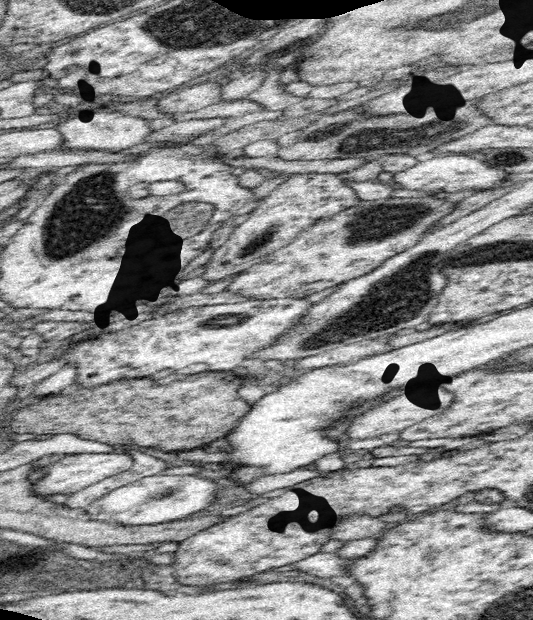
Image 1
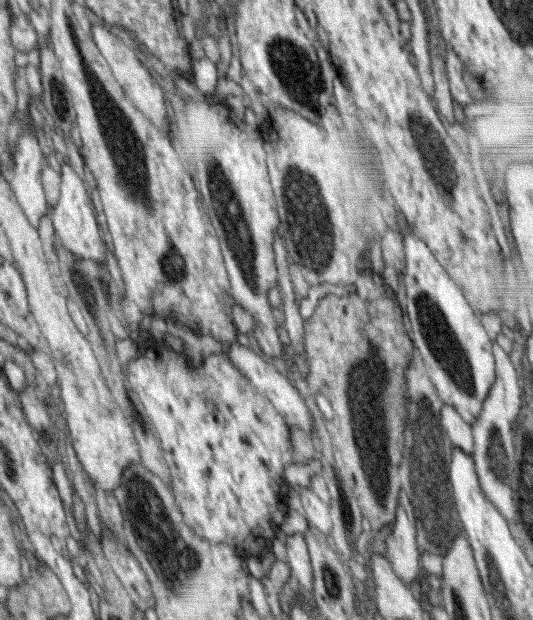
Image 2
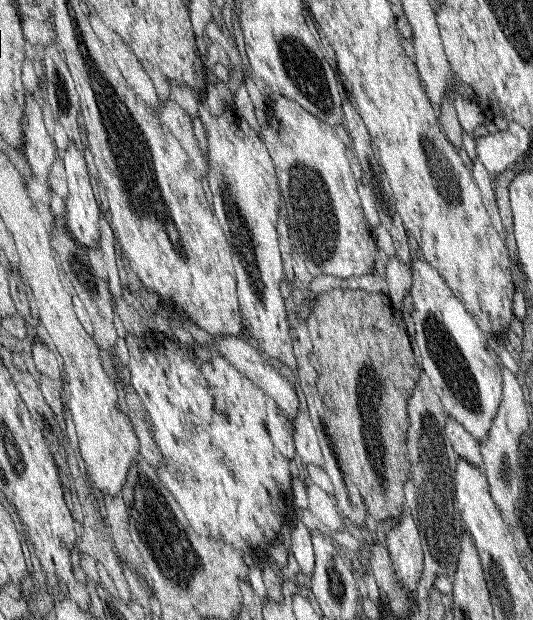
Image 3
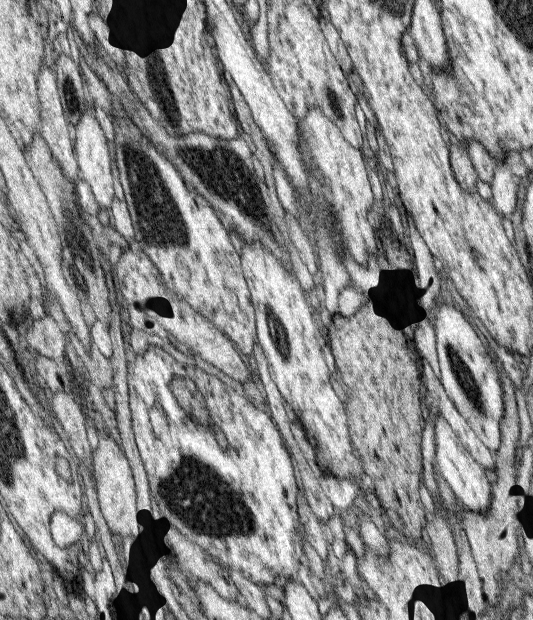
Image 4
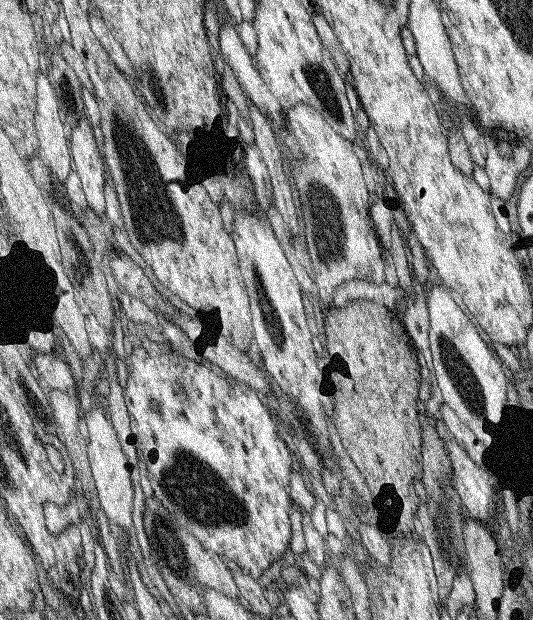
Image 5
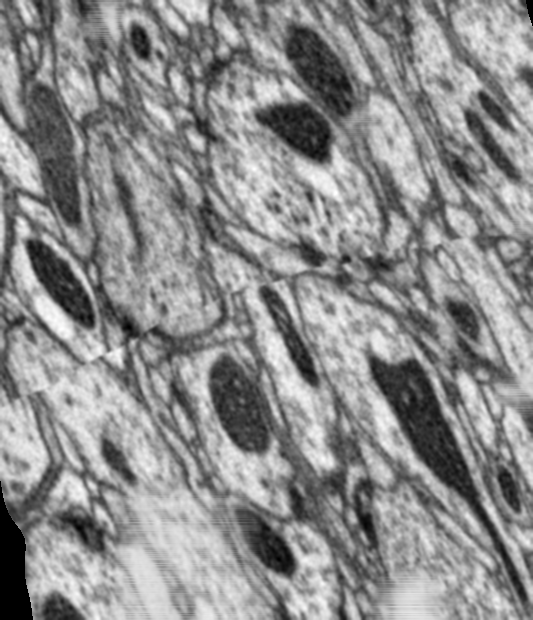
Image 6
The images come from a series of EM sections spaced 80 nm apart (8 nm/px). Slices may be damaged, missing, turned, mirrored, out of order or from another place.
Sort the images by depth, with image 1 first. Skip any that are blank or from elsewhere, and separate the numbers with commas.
1, 4, 5, 6, 3, 2

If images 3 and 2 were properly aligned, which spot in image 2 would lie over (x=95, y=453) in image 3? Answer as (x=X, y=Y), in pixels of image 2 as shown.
(x=96, y=464)

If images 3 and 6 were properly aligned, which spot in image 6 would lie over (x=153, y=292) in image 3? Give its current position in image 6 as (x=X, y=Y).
(x=390, y=307)

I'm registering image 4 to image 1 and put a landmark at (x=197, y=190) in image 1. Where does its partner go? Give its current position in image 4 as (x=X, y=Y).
(x=161, y=400)

